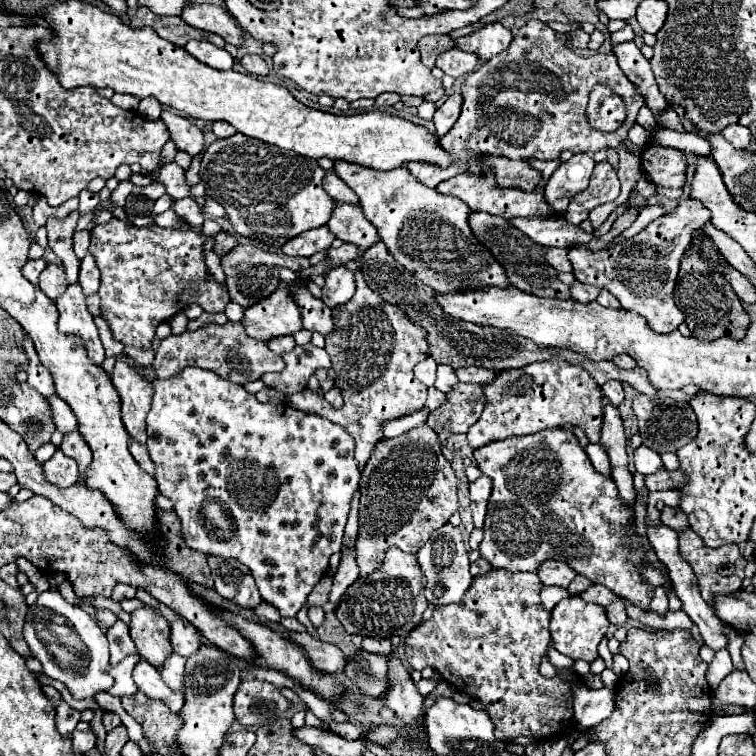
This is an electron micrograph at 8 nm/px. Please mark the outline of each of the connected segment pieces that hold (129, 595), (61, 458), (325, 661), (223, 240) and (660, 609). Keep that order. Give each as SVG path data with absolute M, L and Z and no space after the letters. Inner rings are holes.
M119 583L115 589L113 589L113 595L111 599L113 601L121 601L121 599L133 599L137 593L137 587L133 585L125 585L125 583Z
M59 449L55 451L55 455L43 465L45 477L57 485L57 487L69 487L73 483L77 483L79 479L79 471L77 471L77 463L71 457L65 457Z
M289 633L289 641L297 643L299 647L305 649L307 659L311 661L311 665L315 669L319 669L321 673L337 673L343 671L345 665L345 655L341 649L337 649L331 643L323 643L315 637L311 637L309 633Z
M219 231L219 233L215 235L213 251L215 251L219 257L223 257L225 253L229 253L229 251L235 249L235 247L237 247L237 239L235 239L231 233L227 233L227 231Z
M663 587L655 589L655 597L651 599L651 611L655 613L667 613L669 611L669 601L667 601L667 593L663 591Z

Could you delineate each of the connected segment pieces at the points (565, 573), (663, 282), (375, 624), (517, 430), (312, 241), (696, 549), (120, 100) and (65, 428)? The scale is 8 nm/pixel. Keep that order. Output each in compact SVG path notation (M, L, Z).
M543 561L541 569L537 569L537 575L543 581L543 585L561 585L561 587L567 587L577 573L569 565L565 565L565 563Z
M681 199L673 213L667 213L651 221L641 233L617 243L611 249L589 251L587 245L575 245L569 249L569 261L577 281L607 289L615 295L623 309L643 315L649 327L657 333L671 333L683 321L683 313L673 301L673 289L679 273L679 261L685 249L691 245L693 233L699 231L711 219L709 209L695 199Z
M389 547L385 551L381 569L375 569L369 577L359 577L345 591L345 597L335 609L335 615L349 635L379 639L389 639L393 635L407 637L407 633L411 633L421 623L421 615L427 609L423 587L425 577L417 565L415 555L405 553L397 547Z
M553 357L551 361L543 363L531 363L521 369L501 371L497 379L483 389L487 397L485 411L467 431L467 439L473 449L483 447L489 441L501 441L513 435L529 435L563 425L581 427L591 443L599 443L603 425L601 387L589 377L585 369L569 365L561 357Z
M319 227L319 229L311 229L309 233L301 233L293 237L281 247L281 251L289 257L311 257L317 251L329 249L331 243L333 243L333 233L329 233L327 227Z
M685 529L679 533L679 553L697 575L701 595L709 605L713 605L717 595L729 595L741 589L741 579L737 575L719 575L719 567L723 563L733 563L741 557L737 545L705 549L701 537L693 529Z
M113 95L111 103L121 109L127 109L127 111L137 111L137 107L139 107L139 99L131 97L131 95Z
M57 395L47 397L47 401L49 401L49 407L51 407L51 417L53 417L55 427L61 433L75 431L77 429L77 419L75 419L73 411L69 409L69 405L65 405L65 401L61 397L57 397Z

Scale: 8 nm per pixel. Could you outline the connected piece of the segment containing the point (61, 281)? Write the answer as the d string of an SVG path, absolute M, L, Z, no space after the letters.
M49 263L49 265L43 269L41 277L39 277L39 289L41 289L49 299L55 301L55 299L65 291L65 287L67 287L67 279L65 279L65 269L63 269L63 265L61 265L61 263L59 263L59 265Z

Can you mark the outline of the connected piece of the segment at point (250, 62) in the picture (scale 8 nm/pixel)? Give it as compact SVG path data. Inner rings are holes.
M245 55L239 63L241 63L249 73L253 73L253 75L259 75L259 77L269 75L269 67L267 67L267 63L265 63L259 55Z

